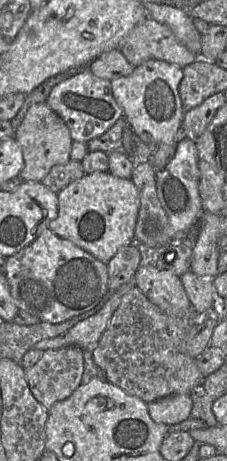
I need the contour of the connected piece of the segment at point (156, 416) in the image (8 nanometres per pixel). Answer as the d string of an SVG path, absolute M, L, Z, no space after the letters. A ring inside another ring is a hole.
M190 393L172 394L146 404L150 418L168 426L188 419L193 407Z

